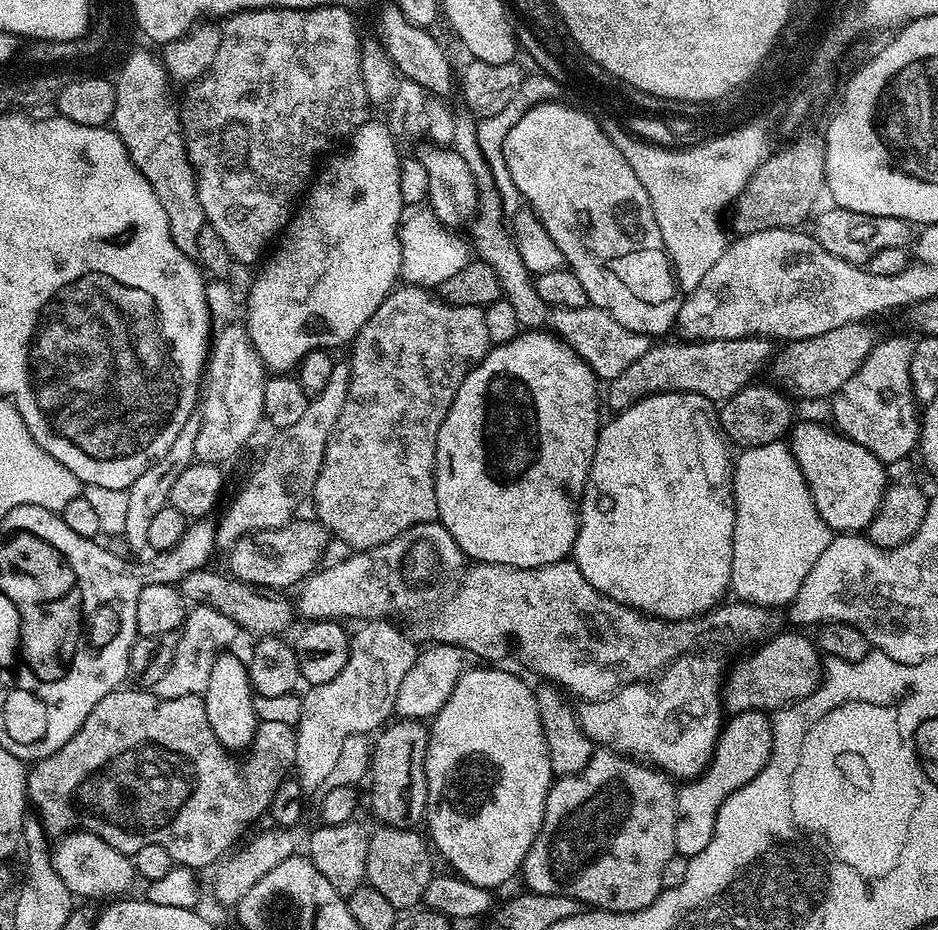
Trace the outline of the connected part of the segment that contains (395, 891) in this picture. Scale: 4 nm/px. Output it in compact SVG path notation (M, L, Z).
M380 826L377 829L368 837L366 883L383 894L390 906L398 910L415 909L423 901L426 886L430 886L434 875L429 841L423 835L420 837L419 831L411 828Z

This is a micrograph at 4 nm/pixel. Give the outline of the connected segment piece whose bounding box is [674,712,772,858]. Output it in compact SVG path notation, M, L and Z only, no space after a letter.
M737 712L732 721L720 729L720 736L712 751L704 773L694 780L681 783L676 789L676 825L674 846L677 856L694 857L706 850L710 838L714 838L714 826L718 822L718 810L722 802L734 794L746 782L760 773L772 753L772 722L764 712Z

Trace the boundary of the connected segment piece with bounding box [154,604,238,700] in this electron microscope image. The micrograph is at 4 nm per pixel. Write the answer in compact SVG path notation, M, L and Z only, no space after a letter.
M209 604L193 607L184 620L184 627L180 629L180 641L173 654L172 664L166 670L162 679L156 683L155 693L166 698L182 698L183 696L200 696L210 682L210 670L214 670L214 662L227 653L228 648L236 640L238 629L226 614L222 614Z

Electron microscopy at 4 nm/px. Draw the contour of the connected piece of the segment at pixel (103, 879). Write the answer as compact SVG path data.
M77 830L59 837L52 848L52 861L54 870L58 870L58 878L66 882L66 886L76 898L80 896L116 898L127 893L124 891L131 886L132 880L137 879L133 861L125 853L114 850L110 842L106 842L93 832Z

